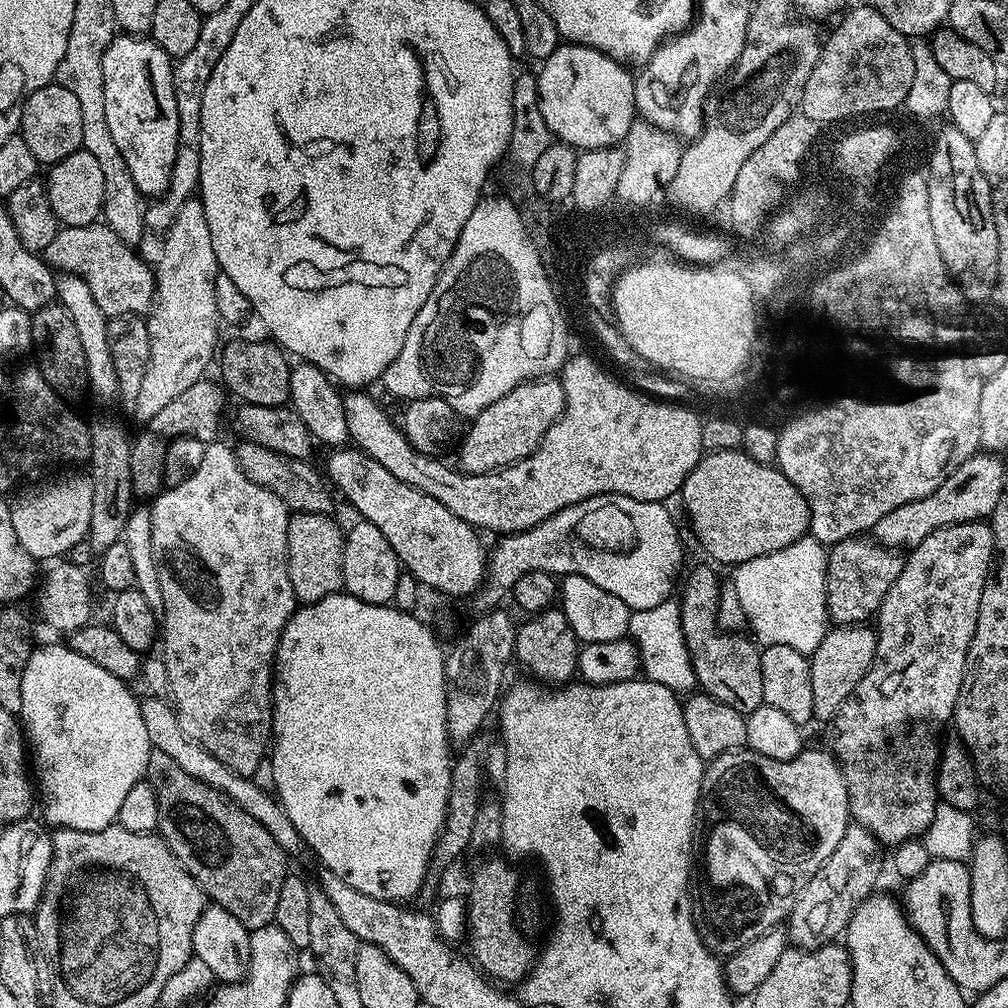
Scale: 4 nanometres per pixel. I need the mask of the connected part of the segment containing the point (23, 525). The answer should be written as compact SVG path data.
M91 475L60 476L57 480L44 480L25 492L20 492L10 504L10 522L22 550L37 562L64 558L71 547L86 539L90 526L90 505L94 503Z

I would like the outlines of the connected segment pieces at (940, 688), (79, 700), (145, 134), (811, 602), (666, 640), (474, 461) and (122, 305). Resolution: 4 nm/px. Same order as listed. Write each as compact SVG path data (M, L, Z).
M971 520L961 524L951 524L942 526L934 530L918 547L911 549L907 553L902 574L898 574L898 579L894 581L894 586L886 590L886 598L880 604L880 610L874 617L874 627L876 629L876 653L874 662L870 670L854 686L850 698L838 706L834 718L830 721L832 733L828 740L830 751L840 764L840 769L846 782L846 794L848 795L848 814L855 823L861 824L870 834L874 834L876 839L884 846L895 846L923 837L924 831L934 822L934 810L938 803L938 793L936 790L936 767L940 765L940 750L942 747L942 735L940 731L944 727L949 727L952 715L958 702L958 690L962 690L962 678L964 677L964 667L966 666L966 654L970 650L970 642L974 638L974 630L978 626L978 606L982 602L982 590L986 587L990 579L990 573L994 568L994 557L996 547L994 546L994 534L992 533L991 523L984 520Z
M60 644L37 647L30 654L22 674L22 706L18 716L31 759L33 756L41 768L38 788L44 791L43 819L56 828L100 833L103 828L117 823L116 815L122 810L126 793L145 779L148 759L154 749L142 722L140 700L128 689L131 687L102 670L102 666L90 662L90 658L82 658L82 654Z
M120 34L112 41L102 58L102 78L106 90L106 122L110 125L110 135L118 145L126 167L145 198L159 198L168 191L172 181L172 171L176 165L176 155L180 145L178 126L178 102L174 94L172 69L174 60L151 38L140 34Z
M809 534L782 550L774 550L774 554L762 554L762 558L750 558L750 562L737 564L733 572L736 573L730 576L730 582L734 590L738 590L738 602L742 602L745 625L749 629L752 627L751 635L761 645L790 646L790 650L798 650L802 655L811 657L830 627L826 590L828 548Z
M675 599L658 602L658 606L650 606L650 610L633 612L628 623L628 636L640 654L640 666L647 679L677 694L691 693L697 687L692 655L688 652L682 632L680 605Z
M537 378L519 384L510 394L490 402L471 421L468 433L460 444L459 471L477 476L483 472L496 472L525 460L539 448L544 435L564 413L564 388L556 378Z
M103 222L87 224L86 226L74 226L73 228L64 226L58 234L54 234L50 246L46 246L43 252L44 261L54 270L61 273L72 273L82 278L86 286L93 294L94 300L101 307L104 316L110 320L122 316L140 316L147 313L153 307L156 298L156 273L153 265L148 264L136 253L137 249L118 238L114 230L110 230L108 225Z

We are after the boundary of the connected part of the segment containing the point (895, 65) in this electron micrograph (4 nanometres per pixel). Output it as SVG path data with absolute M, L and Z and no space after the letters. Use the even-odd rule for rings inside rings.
M873 6L850 8L839 17L840 25L829 36L827 33L818 62L810 78L806 78L806 86L800 99L799 111L821 126L835 125L835 120L847 121L847 116L864 116L867 112L888 112L891 108L900 108L905 103L915 78L909 37L899 33Z

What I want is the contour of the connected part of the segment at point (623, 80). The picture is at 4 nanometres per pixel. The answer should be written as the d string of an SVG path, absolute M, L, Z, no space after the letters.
M564 42L539 68L537 98L542 117L559 143L583 150L611 148L624 141L630 126L638 119L634 102L636 81L625 65L590 46Z

